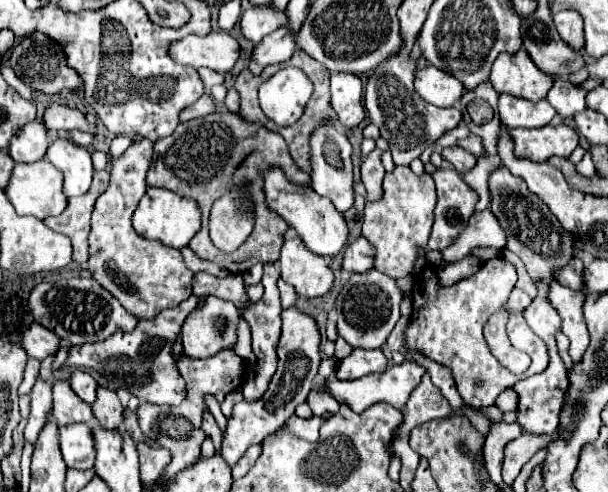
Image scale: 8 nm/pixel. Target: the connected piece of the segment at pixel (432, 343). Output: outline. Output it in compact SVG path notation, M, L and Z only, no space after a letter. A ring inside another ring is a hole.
M494 257L490 261L484 261L478 273L458 281L452 287L442 289L438 285L438 275L430 267L426 267L414 281L414 289L412 289L414 311L406 331L408 341L405 341L404 346L412 351L422 351L432 361L448 367L452 371L460 397L472 407L494 405L494 399L504 389L510 389L516 385L516 381L542 373L548 367L548 349L544 341L540 341L540 337L532 333L532 329L526 325L522 315L510 317L506 327L506 333L510 333L512 347L532 357L530 369L526 369L522 375L512 375L506 367L502 367L498 359L490 353L490 347L482 335L484 323L492 313L504 307L514 285L516 285L516 269L504 257Z

